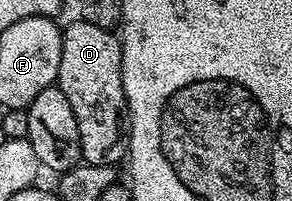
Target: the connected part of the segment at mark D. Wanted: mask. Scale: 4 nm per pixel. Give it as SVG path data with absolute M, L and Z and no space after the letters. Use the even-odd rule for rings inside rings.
M76 18L73 24L64 24L60 33L62 38L62 62L58 62L56 84L66 94L70 107L78 124L80 139L80 154L85 164L119 165L128 155L128 133L130 121L128 118L128 99L122 86L122 50L120 36L115 31L94 26L90 21Z

